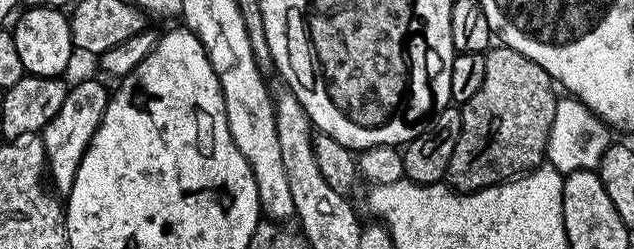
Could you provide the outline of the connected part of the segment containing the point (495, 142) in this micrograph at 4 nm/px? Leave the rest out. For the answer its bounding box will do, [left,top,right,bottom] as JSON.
[446,45,559,192]

